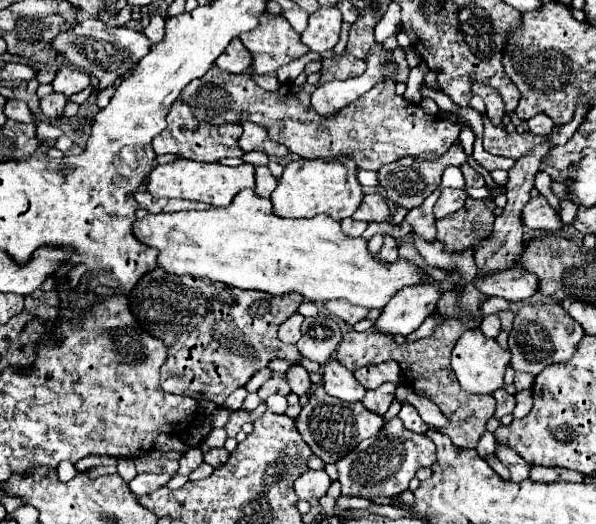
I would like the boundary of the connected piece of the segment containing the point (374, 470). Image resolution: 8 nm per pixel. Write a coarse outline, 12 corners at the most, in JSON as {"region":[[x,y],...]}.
{"region":[[395,417],[337,461],[347,497],[395,497],[437,447]]}

